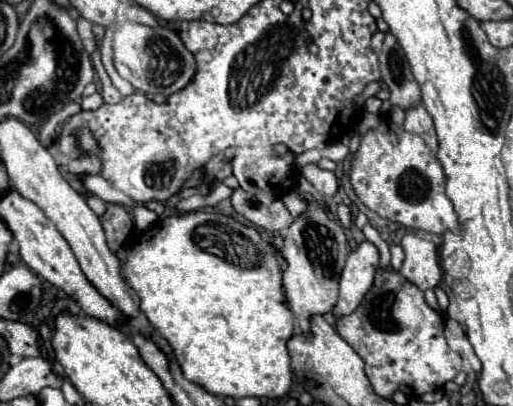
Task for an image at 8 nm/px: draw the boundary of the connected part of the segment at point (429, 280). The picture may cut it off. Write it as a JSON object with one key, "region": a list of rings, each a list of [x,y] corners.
{"region":[[[406,234],[402,238],[402,248],[406,252],[406,260],[400,268],[400,274],[406,276],[406,280],[416,284],[420,290],[436,288],[443,276],[436,244],[418,238],[416,234]]]}

